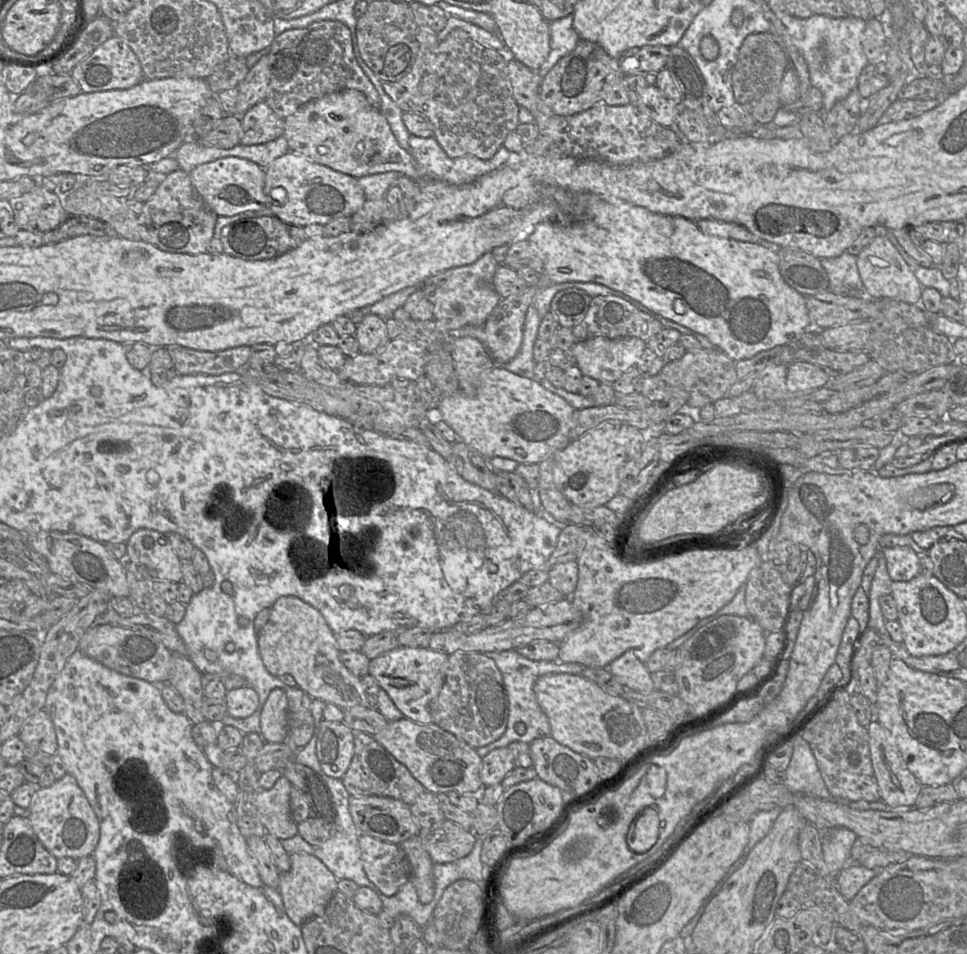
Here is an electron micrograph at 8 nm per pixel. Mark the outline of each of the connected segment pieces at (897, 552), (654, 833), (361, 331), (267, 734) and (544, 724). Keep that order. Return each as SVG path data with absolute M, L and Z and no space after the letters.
M886 547L881 552L892 581L909 581L921 573L919 557L911 547Z
M654 808L639 813L627 833L629 848L636 853L649 852L656 845L660 834L660 819Z
M375 314L365 315L354 337L359 344L359 354L375 353L390 341L385 319Z
M273 689L262 707L260 734L268 743L286 742L289 734L288 700L283 689Z
M516 650L494 651L485 654L495 661L502 674L508 695L509 715L507 729L504 735L497 741L476 749L478 755L483 758L497 748L508 747L512 742L530 744L537 738L550 736L549 720L538 704L534 685L540 677L547 674L568 673L582 675L584 667L578 663L530 660L519 654Z

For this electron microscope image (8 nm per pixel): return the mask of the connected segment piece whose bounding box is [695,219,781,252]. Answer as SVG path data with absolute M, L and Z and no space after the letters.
M700 219L695 222L698 228L703 233L710 236L717 236L742 242L754 243L777 252L781 248L774 243L758 238L746 227L737 223L725 222L715 219Z

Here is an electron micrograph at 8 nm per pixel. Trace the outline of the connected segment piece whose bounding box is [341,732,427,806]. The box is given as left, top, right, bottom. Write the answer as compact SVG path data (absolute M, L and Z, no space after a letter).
M365 732L354 733L353 757L347 772L341 779L351 797L388 797L411 806L423 792L427 791L408 768L386 751L373 736Z

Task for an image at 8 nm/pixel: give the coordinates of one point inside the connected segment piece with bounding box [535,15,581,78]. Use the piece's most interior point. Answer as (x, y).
(563, 38)

